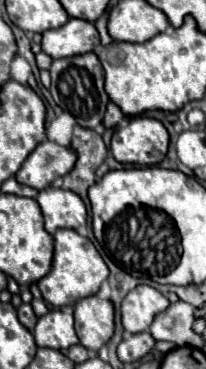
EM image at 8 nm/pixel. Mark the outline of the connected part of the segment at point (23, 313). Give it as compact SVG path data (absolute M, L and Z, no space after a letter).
M22 304L22 306L18 308L18 320L20 320L28 330L34 330L38 318L36 318L36 314L34 314L34 310L32 310L30 304Z

